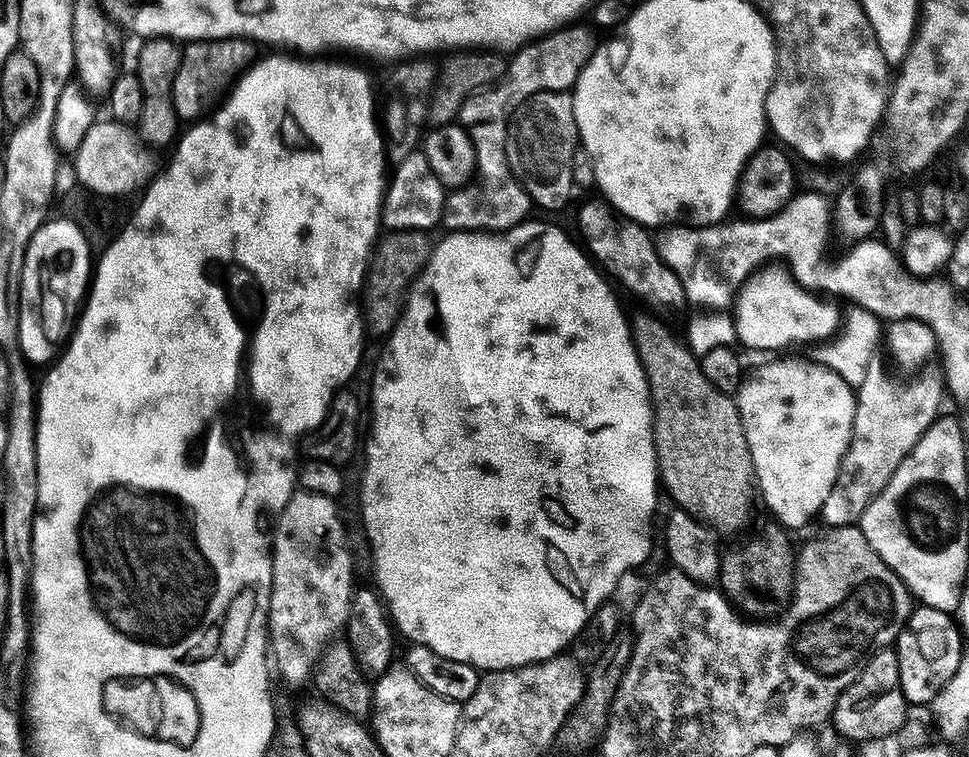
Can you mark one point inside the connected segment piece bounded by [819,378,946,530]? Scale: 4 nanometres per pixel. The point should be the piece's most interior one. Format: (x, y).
(890, 418)

